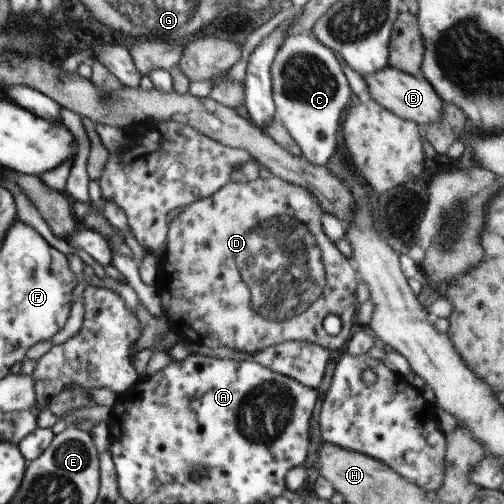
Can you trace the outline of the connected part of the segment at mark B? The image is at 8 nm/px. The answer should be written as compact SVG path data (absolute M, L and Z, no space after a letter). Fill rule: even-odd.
M387 66L380 68L379 71L362 76L362 79L366 82L370 98L398 117L405 120L414 120L415 123L425 126L437 121L441 116L442 100L437 96L432 85L423 77L416 78L409 73Z

